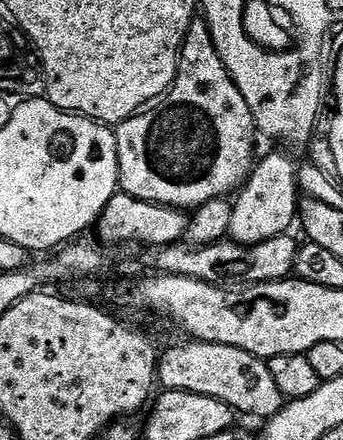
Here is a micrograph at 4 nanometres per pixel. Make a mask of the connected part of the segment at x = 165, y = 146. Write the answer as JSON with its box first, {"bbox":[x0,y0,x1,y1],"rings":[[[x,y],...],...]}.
{"bbox":[115,18,259,209],"rings":[[[194,18],[190,23],[177,61],[177,76],[160,102],[116,124],[115,134],[119,165],[117,182],[124,194],[139,201],[196,209],[212,199],[232,196],[248,180],[255,166],[253,138],[259,135],[257,124],[251,117],[251,109],[247,109],[247,101],[243,101],[243,93],[239,93],[229,70],[223,65],[204,18]]]}

